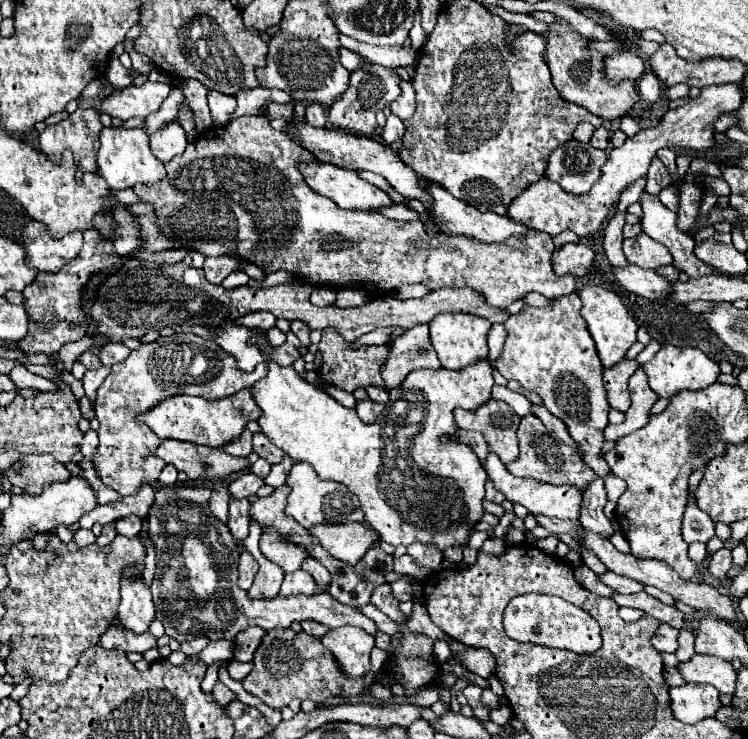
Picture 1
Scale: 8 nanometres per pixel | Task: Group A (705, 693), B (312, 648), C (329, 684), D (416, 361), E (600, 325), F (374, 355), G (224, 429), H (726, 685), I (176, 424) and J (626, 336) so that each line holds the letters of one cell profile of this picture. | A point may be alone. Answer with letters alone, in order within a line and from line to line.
A
B C
D
E J
F
G I
H

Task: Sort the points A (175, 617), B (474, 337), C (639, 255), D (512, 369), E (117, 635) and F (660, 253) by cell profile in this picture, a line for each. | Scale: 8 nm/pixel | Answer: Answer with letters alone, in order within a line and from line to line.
A
B
C F
D
E

